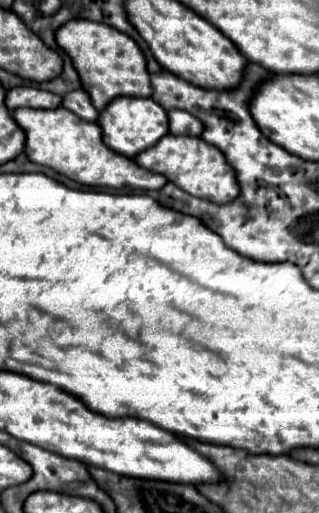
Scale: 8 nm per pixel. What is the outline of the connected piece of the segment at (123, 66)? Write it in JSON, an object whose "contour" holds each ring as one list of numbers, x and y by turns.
{"contour":[[73,18,55,32,55,40,71,56,83,90,91,96,91,102,97,110,103,110,117,96,151,96,151,82,145,58,135,40,127,34,101,22]]}

